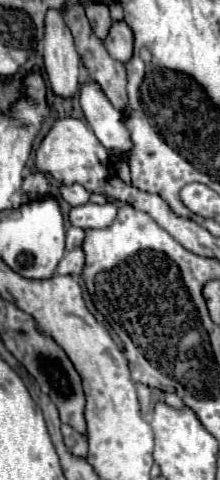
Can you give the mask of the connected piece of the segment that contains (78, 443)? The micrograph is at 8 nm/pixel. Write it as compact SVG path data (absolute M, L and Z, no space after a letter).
M61 425L61 431L63 431L65 447L69 449L69 453L75 455L75 457L85 457L87 455L87 437L77 433L69 425Z

